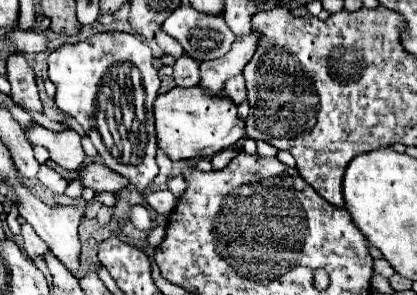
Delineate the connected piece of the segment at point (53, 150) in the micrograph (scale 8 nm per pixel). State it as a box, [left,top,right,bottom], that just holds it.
[25,125,83,171]

